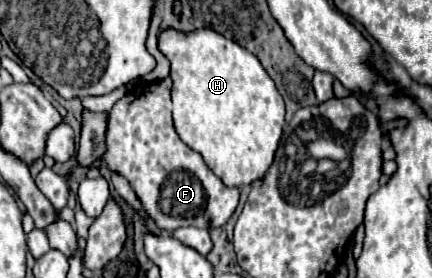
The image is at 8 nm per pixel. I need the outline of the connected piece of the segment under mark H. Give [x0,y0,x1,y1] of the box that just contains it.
[158,28,284,186]

